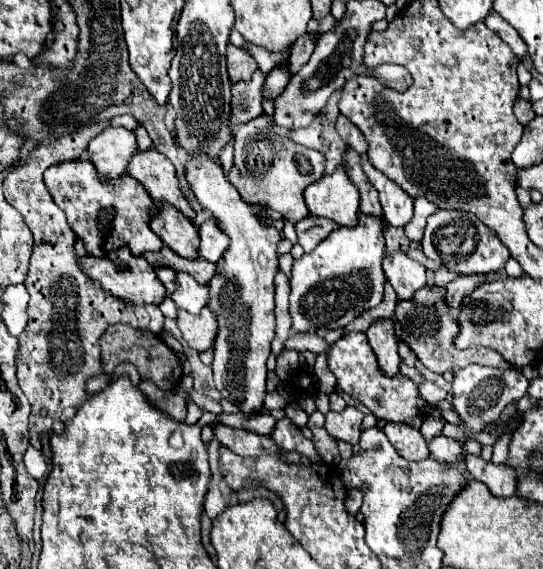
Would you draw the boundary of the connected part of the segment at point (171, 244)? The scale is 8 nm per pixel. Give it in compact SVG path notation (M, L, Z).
M156 204L154 206L150 228L176 254L180 254L184 258L198 256L196 254L198 230L192 224L192 220L186 218L180 210L172 208L172 204Z

